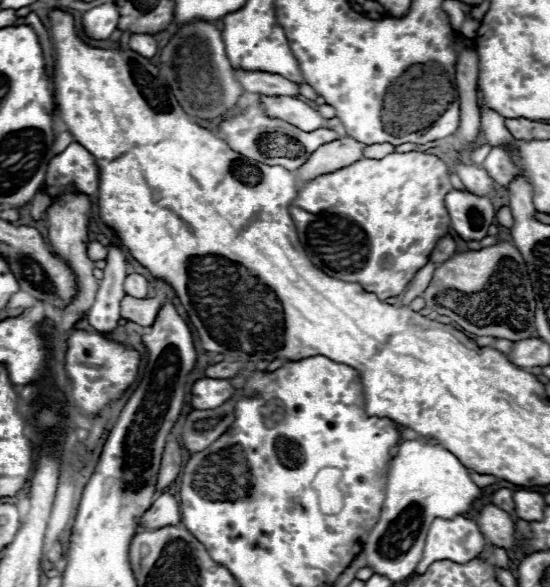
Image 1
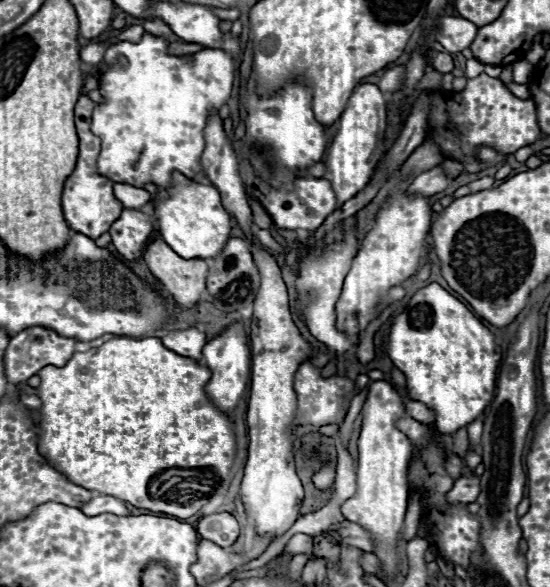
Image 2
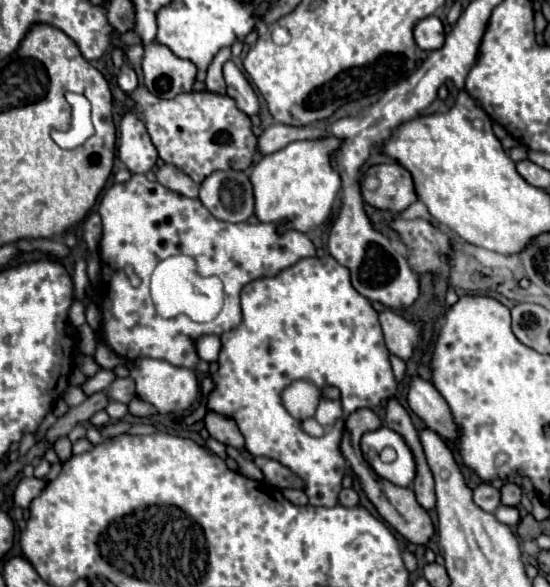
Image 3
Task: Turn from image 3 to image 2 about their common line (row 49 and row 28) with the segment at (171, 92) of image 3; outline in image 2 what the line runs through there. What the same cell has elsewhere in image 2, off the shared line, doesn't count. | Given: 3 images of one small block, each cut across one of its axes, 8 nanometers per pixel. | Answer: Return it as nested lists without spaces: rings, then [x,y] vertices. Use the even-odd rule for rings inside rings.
[[[146,20],[146,22],[144,22],[144,30],[150,32],[150,34],[156,34],[156,36],[164,36],[168,42],[178,40],[178,38],[168,30],[168,26],[164,26],[162,22],[156,22],[156,20]]]

